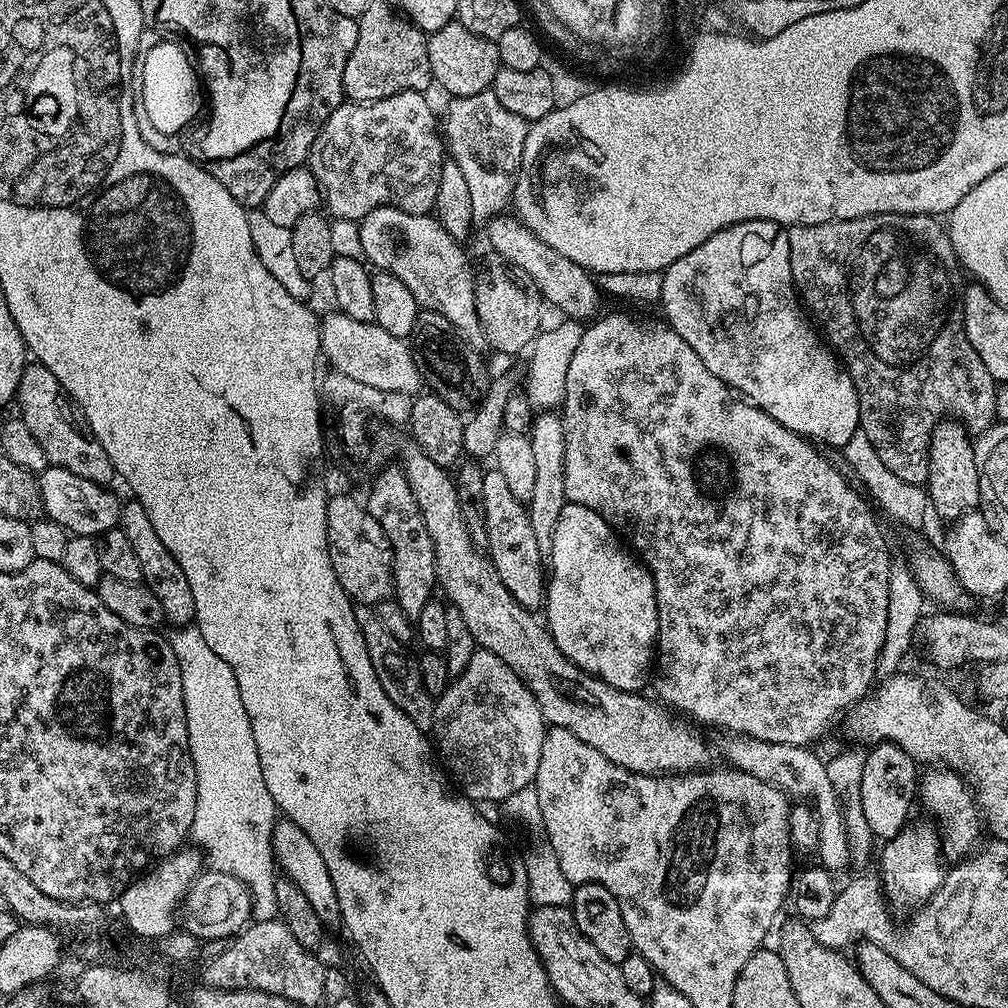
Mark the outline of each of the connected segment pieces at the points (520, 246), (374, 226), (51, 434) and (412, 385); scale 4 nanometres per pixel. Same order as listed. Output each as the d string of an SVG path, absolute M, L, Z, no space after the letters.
M502 212L486 224L488 240L493 253L503 257L513 267L520 269L523 275L539 289L543 301L558 308L567 319L586 322L593 319L600 311L601 289L595 277L587 269L578 266L546 242L538 238L520 222L519 217Z
M376 208L359 221L363 259L373 269L394 274L414 294L425 312L437 312L469 342L484 340L476 309L476 272L460 249L461 241L451 236L435 215L406 214L400 208Z
M25 363L14 400L17 405L20 403L19 419L24 420L30 434L38 438L38 446L42 446L51 467L65 468L70 474L78 474L78 478L86 478L95 484L111 485L114 480L112 463L106 458L106 450L102 450L102 442L98 442L96 432L90 430L83 412L62 382L58 382L44 364Z
M332 310L328 317L325 315L320 321L320 351L335 371L346 374L346 378L354 378L354 382L374 386L374 390L382 390L386 394L416 394L421 391L420 371L412 357L411 347L401 337L382 330L382 326L374 322L358 322L358 318Z

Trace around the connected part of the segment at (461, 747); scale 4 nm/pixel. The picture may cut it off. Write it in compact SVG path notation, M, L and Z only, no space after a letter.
M481 648L471 653L463 674L449 683L447 690L437 697L435 703L432 738L439 757L441 754L449 768L449 775L456 778L457 787L463 795L480 804L498 804L518 790L533 785L548 728L529 688L496 654Z

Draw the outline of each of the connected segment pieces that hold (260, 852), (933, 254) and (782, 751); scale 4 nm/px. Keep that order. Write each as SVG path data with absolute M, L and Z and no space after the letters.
M195 623L177 627L173 632L176 633L170 636L170 643L178 658L178 666L182 670L182 698L186 710L188 749L192 755L194 774L196 775L196 809L190 833L191 843L202 853L203 859L211 871L230 874L230 878L238 878L238 882L247 886L252 895L252 903L257 909L275 909L275 882L278 877L278 865L276 857L272 854L272 827L278 819L278 809L274 798L270 798L270 790L266 790L266 778L262 778L262 762L258 762L258 746L254 742L254 730L250 730L250 718L246 714L246 706L242 706L242 694L238 694L238 678L234 678L234 670L230 670L230 666L226 662L222 662L222 658L218 658L218 654L214 654L214 650L210 650L206 638L202 638L202 630L198 630Z
M883 212L881 216L863 216L853 220L831 220L821 224L794 224L790 228L790 240L792 283L796 285L801 303L809 309L811 309L810 307L816 308L817 317L815 316L815 319L818 324L818 319L820 319L819 327L822 332L822 327L824 327L823 335L826 337L827 343L834 349L835 355L842 361L848 376L854 382L860 407L859 431L864 432L866 438L870 438L870 446L874 446L874 450L878 450L878 458L882 458L882 463L889 468L890 474L898 474L898 478L902 478L902 482L923 485L928 478L930 438L934 426L939 420L945 419L951 414L972 434L985 432L996 420L998 382L992 377L990 370L986 370L986 366L980 364L978 350L974 350L974 346L970 346L970 338L966 338L962 300L958 295L958 288L956 292L956 280L952 277L952 271L957 271L958 261L945 225L939 219L931 216L903 216L900 212Z
M728 734L723 737L720 748L731 767L740 772L750 774L754 778L762 778L770 786L774 786L785 796L796 802L807 802L816 814L816 846L815 855L820 855L819 863L833 874L840 874L850 864L850 850L846 842L846 826L844 815L840 809L838 794L834 794L834 786L830 786L830 778L826 774L826 763L812 753L808 746L790 746L786 742L762 742L758 738L750 738L739 734Z

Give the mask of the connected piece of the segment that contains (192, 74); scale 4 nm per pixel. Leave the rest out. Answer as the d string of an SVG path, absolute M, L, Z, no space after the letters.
M164 40L146 52L138 64L138 104L146 124L148 119L148 124L154 131L172 136L175 132L182 131L199 114L202 80L195 63L183 64L176 57L174 41Z

